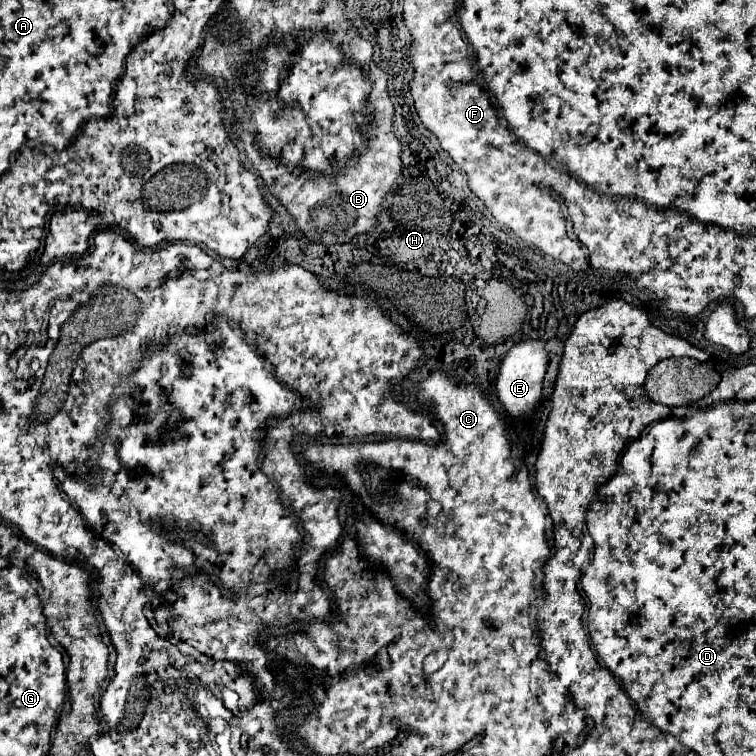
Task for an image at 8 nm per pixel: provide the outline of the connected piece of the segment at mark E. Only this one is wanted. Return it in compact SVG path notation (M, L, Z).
M522 340L516 346L512 346L512 350L506 354L496 380L496 392L498 392L498 400L504 406L504 412L510 418L518 420L534 410L542 394L542 380L546 374L546 366L548 366L548 356L542 342L538 340Z

